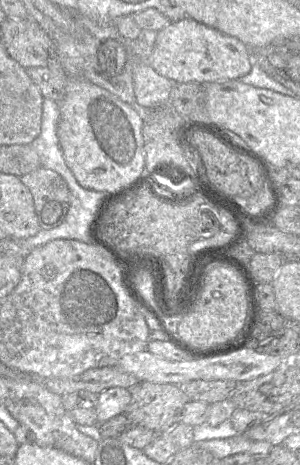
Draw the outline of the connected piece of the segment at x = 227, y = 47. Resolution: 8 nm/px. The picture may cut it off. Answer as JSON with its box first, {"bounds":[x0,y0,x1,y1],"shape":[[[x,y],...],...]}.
{"bounds":[149,19,252,83],"shape":[[[192,19],[169,23],[157,32],[149,64],[173,83],[199,83],[237,80],[252,68],[252,51],[242,41]]]}

